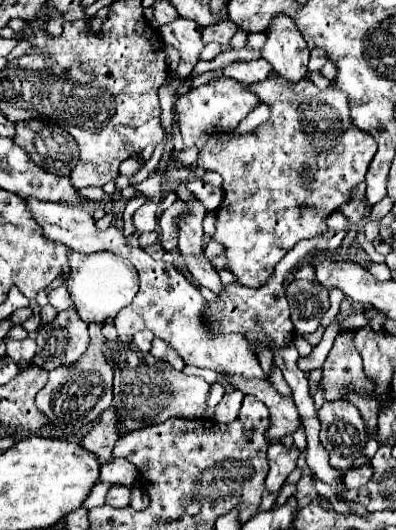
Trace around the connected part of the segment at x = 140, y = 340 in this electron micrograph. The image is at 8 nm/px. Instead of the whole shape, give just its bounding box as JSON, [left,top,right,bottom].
[134,330,154,352]

